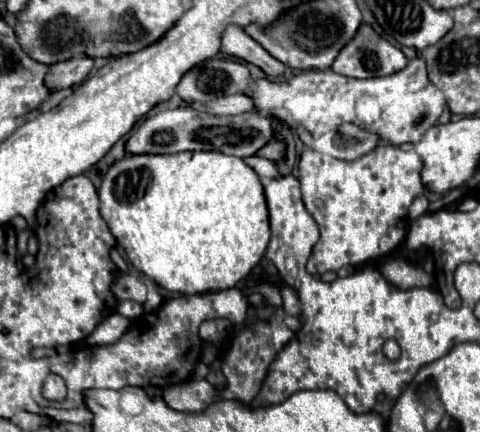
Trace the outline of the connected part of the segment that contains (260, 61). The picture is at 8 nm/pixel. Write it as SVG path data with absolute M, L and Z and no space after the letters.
M230 24L222 32L220 52L228 54L228 56L236 56L244 62L250 62L250 64L262 68L266 72L266 76L270 76L270 78L280 78L284 72L282 62L272 58L256 40L252 40L242 28L238 28L234 24Z

